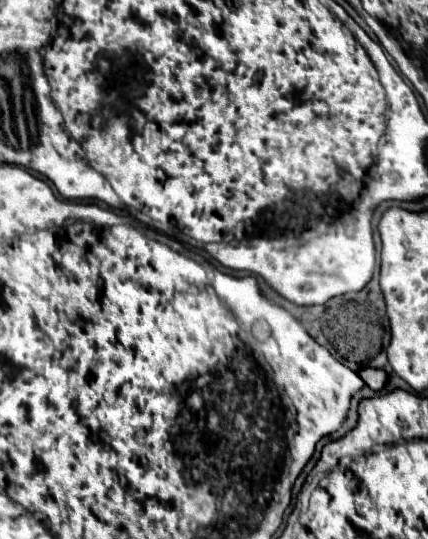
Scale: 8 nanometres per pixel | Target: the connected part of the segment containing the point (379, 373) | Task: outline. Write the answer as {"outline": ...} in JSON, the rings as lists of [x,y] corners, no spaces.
{"outline":[[[363,368],[363,370],[359,370],[359,376],[371,390],[381,390],[389,378],[389,374],[385,370],[377,370],[377,368]]]}

